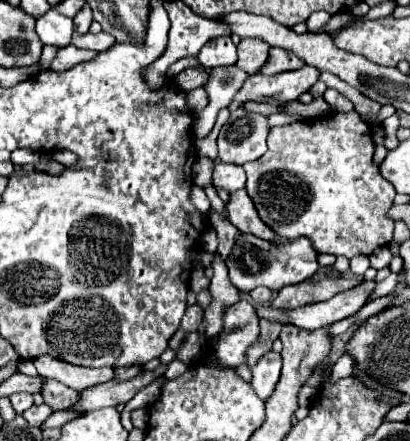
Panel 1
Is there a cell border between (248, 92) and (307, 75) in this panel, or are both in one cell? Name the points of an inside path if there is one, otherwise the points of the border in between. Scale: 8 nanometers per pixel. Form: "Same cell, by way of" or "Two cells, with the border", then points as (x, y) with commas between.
Same cell, by way of (267, 90)

